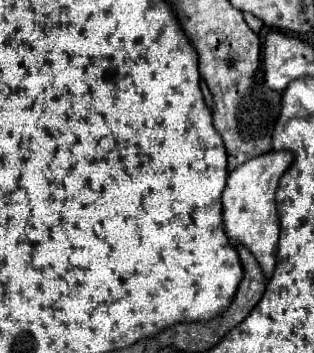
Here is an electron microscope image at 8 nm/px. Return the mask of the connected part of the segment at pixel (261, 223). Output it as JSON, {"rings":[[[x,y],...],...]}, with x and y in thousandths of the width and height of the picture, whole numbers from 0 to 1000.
{"rings":[[[860,425],[834,442],[815,442],[777,465],[764,465],[745,487],[732,487],[713,550],[707,550],[713,652],[732,674],[732,686],[777,691],[815,725],[847,788],[866,788],[866,771],[873,771],[885,652],[892,652],[873,550],[879,550],[892,499],[924,476],[930,453],[936,453],[936,436],[911,431],[911,425]]]}

